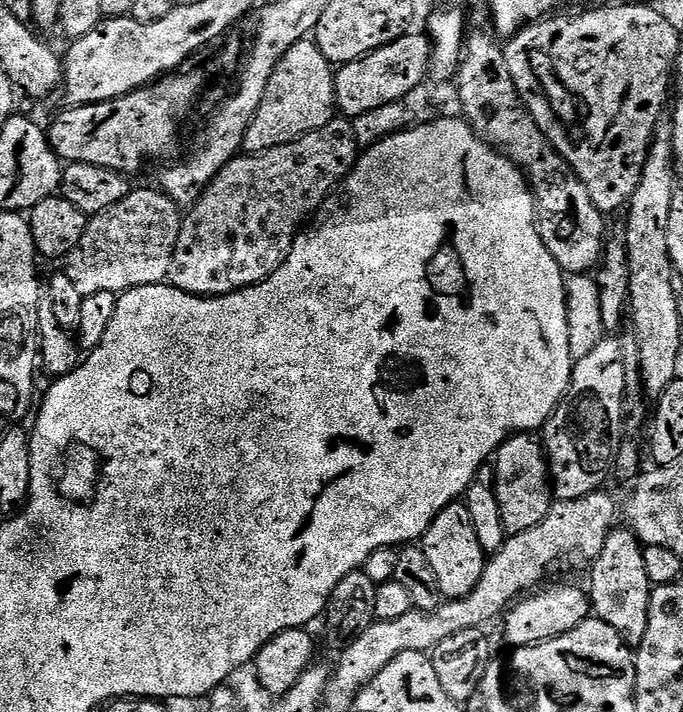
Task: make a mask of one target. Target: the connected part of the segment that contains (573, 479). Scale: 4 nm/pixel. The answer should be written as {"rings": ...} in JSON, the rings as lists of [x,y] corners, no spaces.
{"rings":[[[605,338],[586,354],[586,358],[572,365],[570,386],[563,400],[554,410],[554,414],[542,424],[542,443],[544,455],[548,458],[550,483],[556,500],[580,500],[592,492],[605,487],[608,475],[612,476],[616,466],[616,455],[621,448],[624,436],[624,400],[627,384],[622,358],[622,346],[619,339]]]}

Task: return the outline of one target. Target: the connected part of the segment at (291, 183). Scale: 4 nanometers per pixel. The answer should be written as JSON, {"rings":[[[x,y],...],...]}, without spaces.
{"rings":[[[333,118],[327,128],[306,134],[286,146],[235,156],[208,183],[200,201],[192,205],[183,217],[168,280],[178,290],[186,290],[191,296],[225,296],[270,278],[270,274],[274,274],[274,270],[278,270],[290,254],[296,235],[348,179],[357,159],[358,143],[353,121],[348,118]]]}

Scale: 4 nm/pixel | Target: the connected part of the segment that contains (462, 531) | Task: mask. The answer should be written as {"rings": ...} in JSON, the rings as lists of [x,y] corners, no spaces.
{"rings":[[[462,502],[446,506],[446,510],[434,518],[422,538],[422,547],[426,562],[430,562],[430,570],[434,570],[434,578],[438,578],[438,590],[445,601],[458,600],[475,590],[478,580],[482,578],[486,554],[482,546],[478,546],[470,510],[466,510]]]}

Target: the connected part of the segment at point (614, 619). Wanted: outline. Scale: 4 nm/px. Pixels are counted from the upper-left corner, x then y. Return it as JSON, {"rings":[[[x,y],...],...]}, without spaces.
{"rings":[[[613,527],[608,533],[600,555],[591,563],[588,595],[593,615],[619,632],[629,647],[637,648],[645,637],[646,624],[649,622],[652,585],[646,574],[643,545],[629,527],[620,527]]]}

